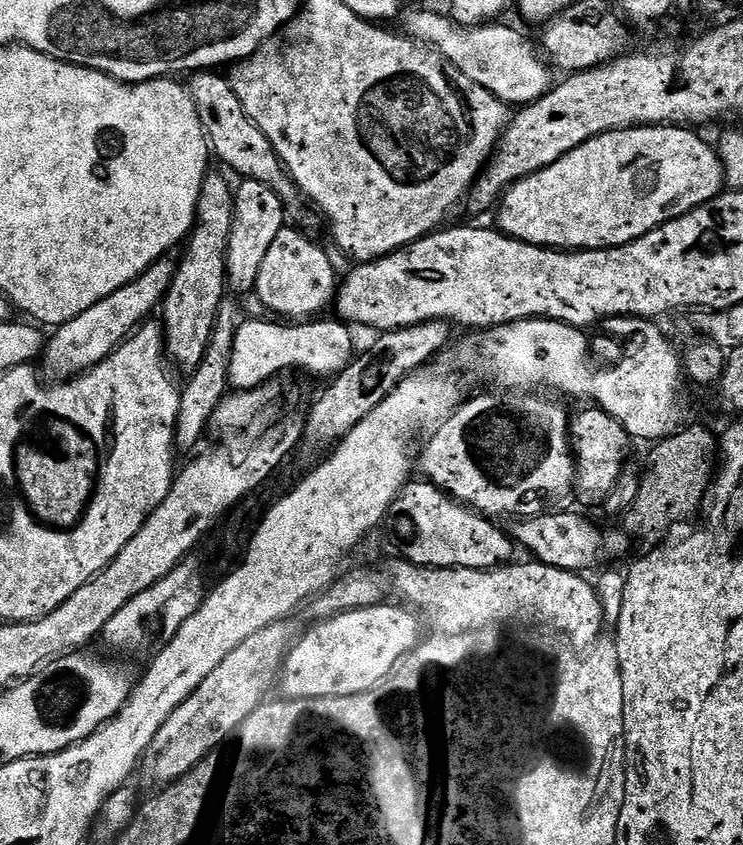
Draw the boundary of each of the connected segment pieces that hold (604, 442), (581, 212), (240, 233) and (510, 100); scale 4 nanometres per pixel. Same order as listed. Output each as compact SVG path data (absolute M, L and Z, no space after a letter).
M588 406L585 412L580 412L571 417L570 420L570 448L574 453L574 467L576 470L576 487L574 489L575 499L580 499L588 508L599 509L604 500L614 490L614 482L618 482L620 473L625 467L624 451L630 445L628 431L618 423L610 414L603 412L601 408Z
M641 126L638 128L619 128L613 132L590 138L582 146L570 150L570 154L558 158L558 162L554 162L550 166L519 180L500 197L498 205L498 213L500 212L499 231L503 232L505 236L513 236L515 240L521 240L527 244L538 244L541 248L555 248L557 250L617 248L642 238L642 234L650 234L650 230L654 230L706 202L710 202L715 196L719 196L721 192L725 191L726 177L719 151L715 147L711 148L696 132L699 131L688 126Z
M241 179L234 195L234 222L230 230L230 246L228 247L228 288L236 292L255 293L258 282L258 270L262 270L262 262L270 251L274 238L286 227L284 207L270 190L270 186L262 186L262 182Z
M412 12L408 17L406 16L403 17L403 20L405 19L403 31L411 39L419 40L421 44L436 49L452 67L458 69L462 74L466 74L466 78L470 78L470 82L478 82L478 86L490 90L490 94L497 96L503 104L509 106L532 104L535 100L542 99L548 93L548 89L553 87L552 75L554 72L549 61L537 49L537 53L532 49L527 38L518 29L511 28L510 25L504 24L505 22L469 26L457 24L451 15L444 13L443 16L440 12Z

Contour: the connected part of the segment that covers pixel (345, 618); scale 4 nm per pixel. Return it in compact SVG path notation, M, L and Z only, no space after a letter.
M381 602L369 608L332 616L313 623L313 628L301 635L293 644L282 669L283 675L292 680L300 676L299 699L349 696L370 690L374 685L381 684L393 666L421 643L421 617L399 603L388 603Z

